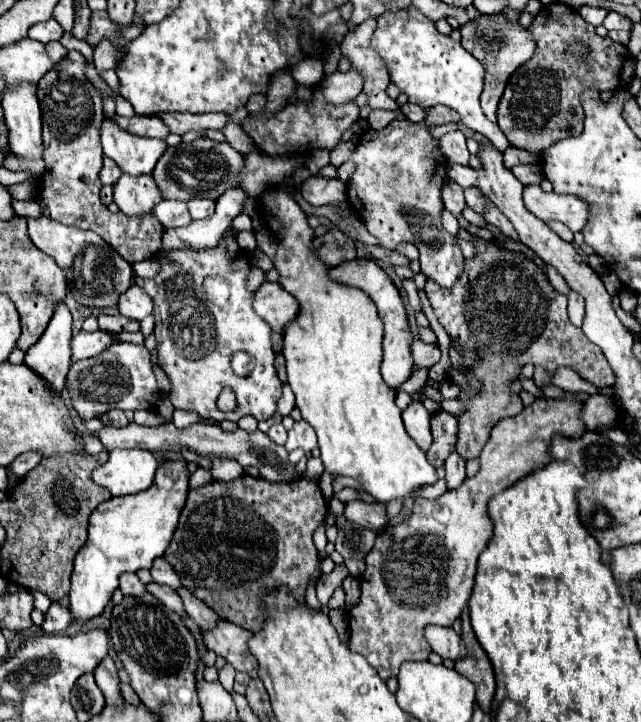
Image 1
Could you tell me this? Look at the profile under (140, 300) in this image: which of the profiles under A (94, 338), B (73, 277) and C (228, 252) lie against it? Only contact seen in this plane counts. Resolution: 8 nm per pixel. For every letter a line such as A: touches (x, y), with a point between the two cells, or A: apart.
A: apart
B: touches (122, 293)
C: touches (147, 293)

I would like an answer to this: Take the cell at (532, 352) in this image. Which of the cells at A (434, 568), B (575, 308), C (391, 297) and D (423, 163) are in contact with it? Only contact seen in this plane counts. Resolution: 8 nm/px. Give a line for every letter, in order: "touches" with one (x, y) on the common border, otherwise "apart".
A: touches (495, 425)
B: touches (567, 314)
C: apart
D: touches (453, 284)

